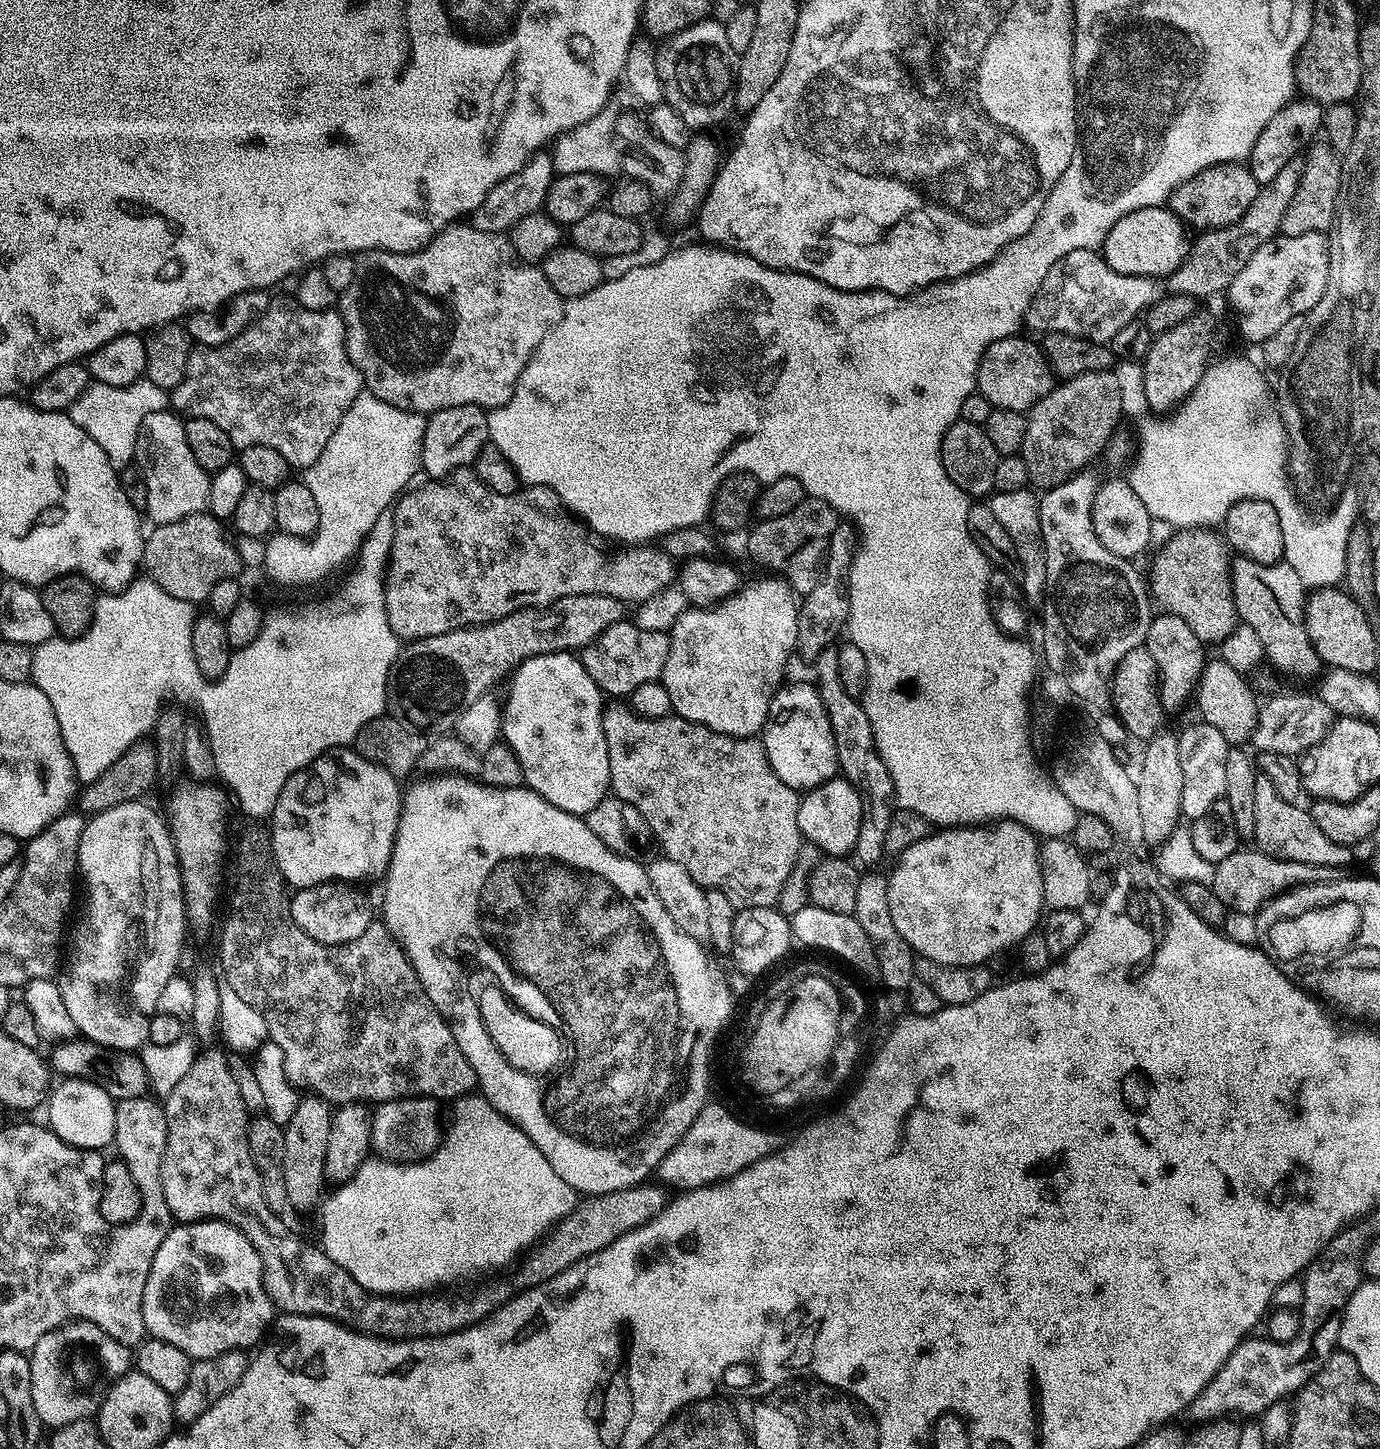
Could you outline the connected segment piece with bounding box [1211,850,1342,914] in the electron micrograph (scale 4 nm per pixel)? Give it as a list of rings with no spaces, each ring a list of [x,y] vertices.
[[[1238,850],[1230,854],[1230,858],[1222,858],[1222,862],[1215,864],[1212,869],[1211,886],[1214,894],[1218,894],[1218,898],[1222,898],[1222,902],[1233,913],[1255,914],[1274,896],[1281,896],[1284,892],[1308,884],[1333,884],[1342,876],[1341,869],[1331,864],[1318,866],[1306,862],[1290,862],[1279,860],[1276,856],[1267,856],[1259,850],[1244,851]]]

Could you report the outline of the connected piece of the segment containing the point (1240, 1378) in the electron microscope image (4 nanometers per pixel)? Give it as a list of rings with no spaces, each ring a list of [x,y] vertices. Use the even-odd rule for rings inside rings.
[[[1350,1228],[1337,1232],[1336,1237],[1320,1249],[1320,1255],[1302,1273],[1304,1302],[1298,1308],[1298,1334],[1290,1342],[1281,1344],[1267,1338],[1243,1340],[1230,1354],[1230,1358],[1226,1358],[1218,1374],[1210,1378],[1198,1398],[1194,1398],[1190,1412],[1197,1416],[1197,1421],[1214,1420],[1227,1414],[1248,1416],[1244,1418],[1259,1417],[1272,1404],[1287,1401],[1305,1388],[1310,1378],[1314,1378],[1314,1374],[1318,1374],[1323,1368],[1324,1361],[1329,1360],[1333,1352],[1337,1351],[1340,1317],[1343,1316],[1344,1307],[1350,1302],[1354,1290],[1362,1283],[1360,1232],[1356,1228]]]

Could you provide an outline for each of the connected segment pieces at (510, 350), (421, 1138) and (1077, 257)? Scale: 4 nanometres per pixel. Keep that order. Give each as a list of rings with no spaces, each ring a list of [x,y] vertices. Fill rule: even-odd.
[[[457,222],[455,224],[448,225],[448,227],[441,230],[436,236],[433,236],[432,241],[430,241],[425,248],[419,248],[417,252],[387,252],[381,248],[374,248],[363,253],[363,255],[361,255],[356,262],[354,282],[350,282],[350,286],[338,300],[338,311],[344,320],[344,345],[348,351],[350,362],[354,362],[354,366],[358,369],[358,371],[360,371],[360,375],[363,383],[366,385],[367,391],[371,393],[371,395],[379,398],[382,402],[390,402],[390,406],[398,406],[407,412],[419,412],[421,414],[431,414],[437,412],[438,410],[442,410],[443,408],[449,408],[450,406],[470,406],[471,404],[485,410],[495,410],[497,408],[501,408],[512,396],[512,388],[518,382],[518,378],[522,374],[522,370],[526,366],[526,362],[530,362],[530,358],[534,354],[534,350],[538,350],[538,346],[542,342],[542,338],[546,338],[546,334],[550,334],[553,326],[555,326],[557,322],[563,318],[564,306],[565,301],[554,290],[554,286],[550,286],[550,282],[546,282],[543,267],[535,264],[527,264],[514,250],[512,241],[507,235],[499,232],[483,232],[482,230],[472,227],[471,223],[468,222]]]
[[[431,1098],[386,1100],[375,1105],[370,1116],[370,1148],[379,1159],[394,1164],[410,1164],[428,1159],[441,1147],[440,1112]]]
[[[1091,248],[1070,250],[1042,278],[1040,288],[1028,307],[1027,327],[1039,334],[1061,332],[1074,334],[1099,344],[1108,344],[1132,320],[1152,307],[1158,299],[1157,281],[1150,276],[1118,274],[1104,261],[1099,251]]]

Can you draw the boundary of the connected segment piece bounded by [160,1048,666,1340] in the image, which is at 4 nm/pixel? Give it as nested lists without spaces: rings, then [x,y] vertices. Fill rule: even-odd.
[[[212,1048],[209,1052],[201,1051],[197,1055],[196,1061],[190,1066],[190,1070],[186,1070],[186,1078],[182,1078],[182,1082],[178,1082],[178,1086],[174,1086],[174,1090],[170,1090],[168,1096],[163,1097],[162,1107],[165,1114],[165,1122],[168,1127],[165,1140],[165,1152],[164,1157],[161,1160],[161,1172],[160,1178],[162,1182],[162,1194],[166,1198],[166,1206],[170,1210],[173,1221],[183,1222],[185,1224],[195,1224],[197,1220],[224,1220],[227,1224],[232,1224],[233,1227],[239,1228],[241,1234],[246,1237],[250,1242],[250,1246],[254,1246],[254,1250],[258,1254],[258,1258],[262,1264],[262,1270],[264,1271],[264,1289],[266,1294],[272,1299],[273,1305],[281,1313],[291,1314],[293,1316],[327,1316],[329,1320],[336,1321],[337,1324],[343,1324],[346,1328],[352,1328],[356,1332],[363,1332],[365,1336],[378,1336],[382,1340],[417,1340],[423,1336],[449,1336],[451,1332],[461,1332],[464,1328],[474,1326],[479,1320],[484,1320],[494,1311],[500,1307],[506,1301],[512,1299],[514,1295],[514,1289],[523,1290],[525,1288],[533,1288],[538,1286],[542,1282],[546,1282],[550,1278],[554,1278],[562,1270],[569,1268],[571,1264],[576,1264],[579,1260],[585,1260],[590,1254],[594,1254],[598,1250],[602,1250],[606,1246],[610,1246],[610,1242],[617,1240],[622,1234],[627,1232],[633,1232],[638,1226],[642,1226],[647,1220],[652,1220],[661,1210],[664,1208],[666,1203],[666,1196],[664,1191],[657,1183],[642,1183],[636,1185],[635,1188],[623,1188],[620,1192],[607,1192],[601,1196],[588,1196],[587,1198],[581,1199],[576,1205],[576,1209],[571,1212],[568,1216],[564,1217],[559,1224],[548,1229],[543,1236],[540,1237],[530,1248],[527,1249],[524,1261],[521,1259],[519,1263],[515,1265],[516,1273],[512,1276],[512,1284],[508,1280],[500,1280],[497,1284],[488,1284],[485,1288],[477,1290],[473,1296],[456,1296],[451,1300],[448,1296],[436,1296],[432,1297],[432,1294],[381,1294],[379,1292],[368,1292],[364,1289],[361,1284],[354,1282],[354,1278],[349,1274],[345,1268],[338,1266],[332,1261],[324,1252],[323,1247],[317,1246],[316,1248],[312,1244],[307,1244],[304,1240],[299,1240],[294,1233],[288,1232],[288,1228],[283,1224],[281,1217],[276,1215],[270,1206],[267,1205],[266,1198],[263,1197],[263,1186],[260,1180],[259,1172],[256,1169],[254,1158],[251,1157],[250,1142],[248,1141],[248,1127],[250,1123],[250,1112],[249,1105],[245,1104],[242,1094],[238,1090],[238,1082],[234,1078],[232,1073],[232,1066],[229,1057],[223,1056],[218,1049]]]

